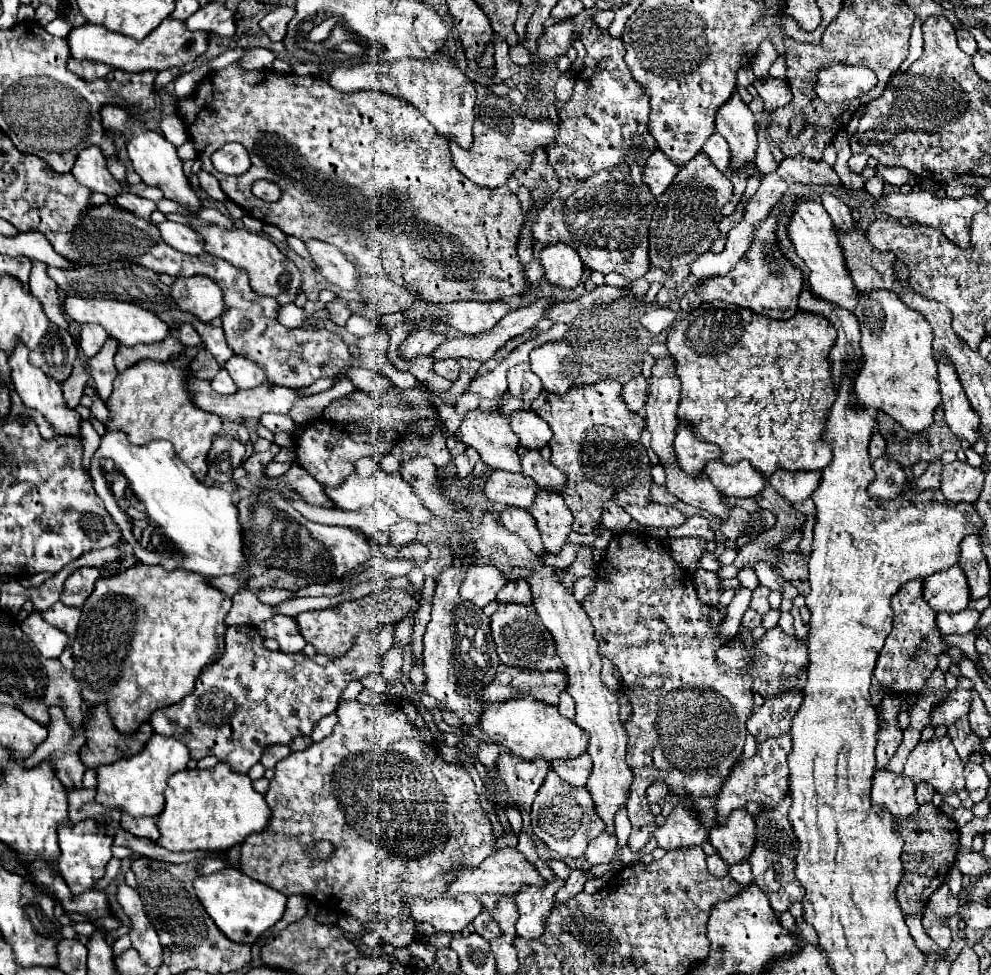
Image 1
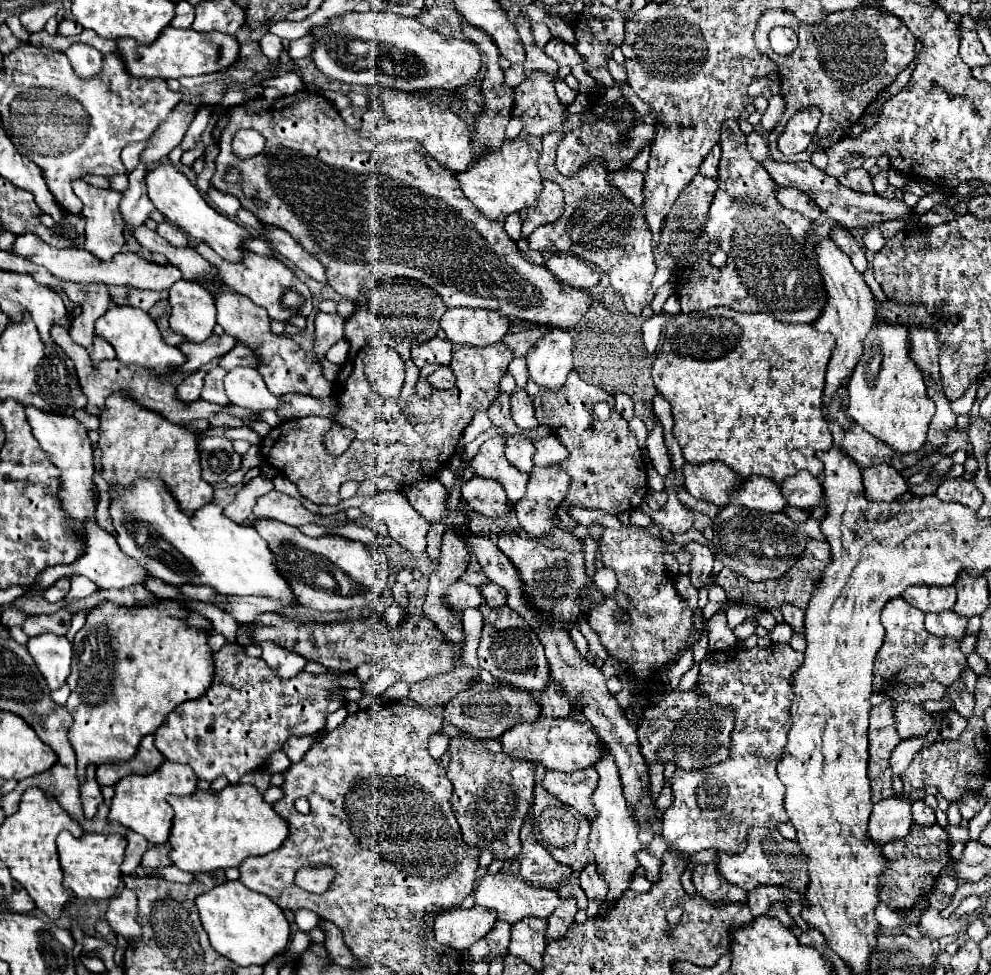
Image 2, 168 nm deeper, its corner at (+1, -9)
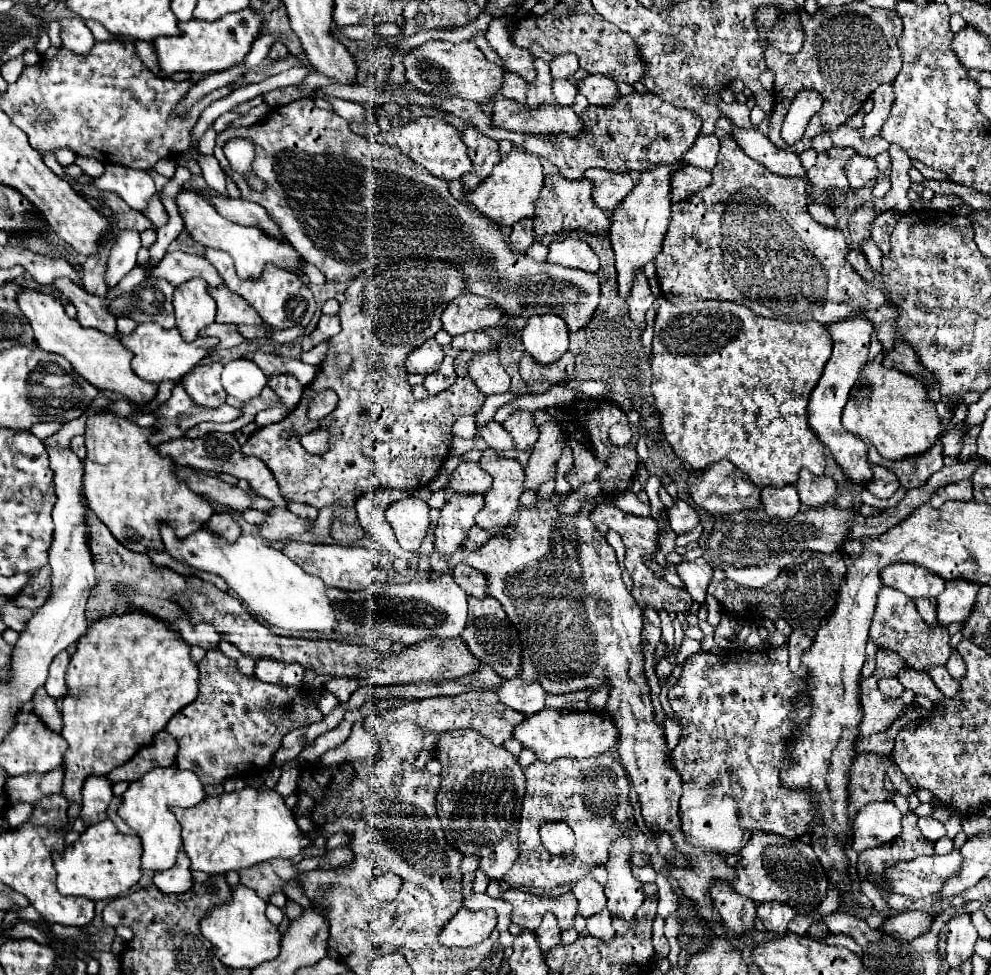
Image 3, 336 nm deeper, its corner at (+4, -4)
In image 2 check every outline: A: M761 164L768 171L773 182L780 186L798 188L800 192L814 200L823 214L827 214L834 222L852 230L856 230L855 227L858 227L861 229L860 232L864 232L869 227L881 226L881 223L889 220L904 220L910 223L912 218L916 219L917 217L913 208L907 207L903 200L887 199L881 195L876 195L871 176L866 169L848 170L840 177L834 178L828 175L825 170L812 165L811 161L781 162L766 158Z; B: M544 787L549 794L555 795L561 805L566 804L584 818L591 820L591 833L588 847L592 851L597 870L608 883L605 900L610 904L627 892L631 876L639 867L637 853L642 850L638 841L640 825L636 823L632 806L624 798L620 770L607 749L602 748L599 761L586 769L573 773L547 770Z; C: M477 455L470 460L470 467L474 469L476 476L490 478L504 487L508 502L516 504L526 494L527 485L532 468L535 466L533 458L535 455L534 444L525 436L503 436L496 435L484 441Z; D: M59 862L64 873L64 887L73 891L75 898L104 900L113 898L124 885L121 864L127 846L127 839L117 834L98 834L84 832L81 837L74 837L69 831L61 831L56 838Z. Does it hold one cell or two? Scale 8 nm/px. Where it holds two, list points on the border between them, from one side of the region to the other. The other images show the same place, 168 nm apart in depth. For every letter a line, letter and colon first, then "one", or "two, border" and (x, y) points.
A: two, border (837, 178), (843, 186), (861, 192), (873, 193)
B: two, border (594, 766), (598, 775), (598, 781), (590, 796), (595, 812), (591, 820)
C: two, border (505, 436), (505, 457), (521, 472), (529, 475)
D: one

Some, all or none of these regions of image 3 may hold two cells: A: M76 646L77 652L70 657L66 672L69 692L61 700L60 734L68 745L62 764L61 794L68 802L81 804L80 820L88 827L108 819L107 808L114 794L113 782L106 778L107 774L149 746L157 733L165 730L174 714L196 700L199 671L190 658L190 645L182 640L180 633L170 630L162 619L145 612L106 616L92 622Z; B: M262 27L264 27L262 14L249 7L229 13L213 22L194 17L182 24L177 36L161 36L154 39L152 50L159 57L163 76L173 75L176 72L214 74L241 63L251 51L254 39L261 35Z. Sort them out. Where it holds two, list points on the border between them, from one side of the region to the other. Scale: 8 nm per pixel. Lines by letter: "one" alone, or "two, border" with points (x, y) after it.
A: two, border (105, 777), (93, 774), (83, 782), (80, 803)
B: one

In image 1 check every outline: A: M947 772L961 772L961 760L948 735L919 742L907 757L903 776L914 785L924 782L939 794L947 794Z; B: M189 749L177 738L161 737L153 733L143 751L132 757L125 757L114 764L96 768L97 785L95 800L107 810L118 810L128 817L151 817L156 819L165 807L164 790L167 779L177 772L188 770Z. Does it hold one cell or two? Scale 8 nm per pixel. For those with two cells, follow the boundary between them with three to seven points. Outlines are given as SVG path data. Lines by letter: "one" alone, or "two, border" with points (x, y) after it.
A: one
B: one

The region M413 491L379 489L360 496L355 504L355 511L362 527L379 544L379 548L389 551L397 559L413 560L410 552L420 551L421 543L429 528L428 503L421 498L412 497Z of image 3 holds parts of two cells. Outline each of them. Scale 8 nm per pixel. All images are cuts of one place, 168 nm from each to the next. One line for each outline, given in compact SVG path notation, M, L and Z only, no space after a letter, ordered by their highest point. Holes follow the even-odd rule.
M379 489L360 496L355 504L355 511L362 527L379 544L379 548L389 551L397 559L413 560L412 554L401 549L393 530L386 520L386 507L390 503L409 497L413 491Z
M409 495L386 507L386 520L401 549L421 552L421 543L425 540L430 525L430 507L427 504L425 500Z

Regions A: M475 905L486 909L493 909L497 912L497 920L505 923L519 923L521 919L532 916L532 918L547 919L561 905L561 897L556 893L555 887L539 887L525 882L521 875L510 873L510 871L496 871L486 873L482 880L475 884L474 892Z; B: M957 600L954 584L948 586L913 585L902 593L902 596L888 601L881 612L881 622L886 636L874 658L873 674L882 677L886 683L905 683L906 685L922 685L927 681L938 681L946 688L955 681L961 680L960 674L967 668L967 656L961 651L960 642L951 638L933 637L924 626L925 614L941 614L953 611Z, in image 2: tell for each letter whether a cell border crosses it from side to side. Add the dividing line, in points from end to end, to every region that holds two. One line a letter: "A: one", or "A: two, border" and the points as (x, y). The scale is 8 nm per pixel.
A: one
B: two, border (901, 597), (913, 606), (925, 613)

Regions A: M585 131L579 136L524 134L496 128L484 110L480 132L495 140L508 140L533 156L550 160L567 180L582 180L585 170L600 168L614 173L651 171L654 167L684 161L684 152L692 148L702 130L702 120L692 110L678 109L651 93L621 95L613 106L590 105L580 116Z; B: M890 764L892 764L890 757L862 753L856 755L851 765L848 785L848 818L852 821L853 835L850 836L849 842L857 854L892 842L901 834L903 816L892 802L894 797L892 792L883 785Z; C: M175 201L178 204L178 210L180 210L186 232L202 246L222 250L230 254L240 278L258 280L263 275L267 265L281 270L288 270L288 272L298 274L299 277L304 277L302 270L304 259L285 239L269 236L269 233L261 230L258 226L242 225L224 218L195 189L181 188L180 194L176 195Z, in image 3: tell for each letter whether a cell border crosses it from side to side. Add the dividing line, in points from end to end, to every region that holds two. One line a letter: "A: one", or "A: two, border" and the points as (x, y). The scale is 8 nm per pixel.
A: one
B: two, border (891, 802), (869, 802), (856, 814), (852, 821)
C: one

